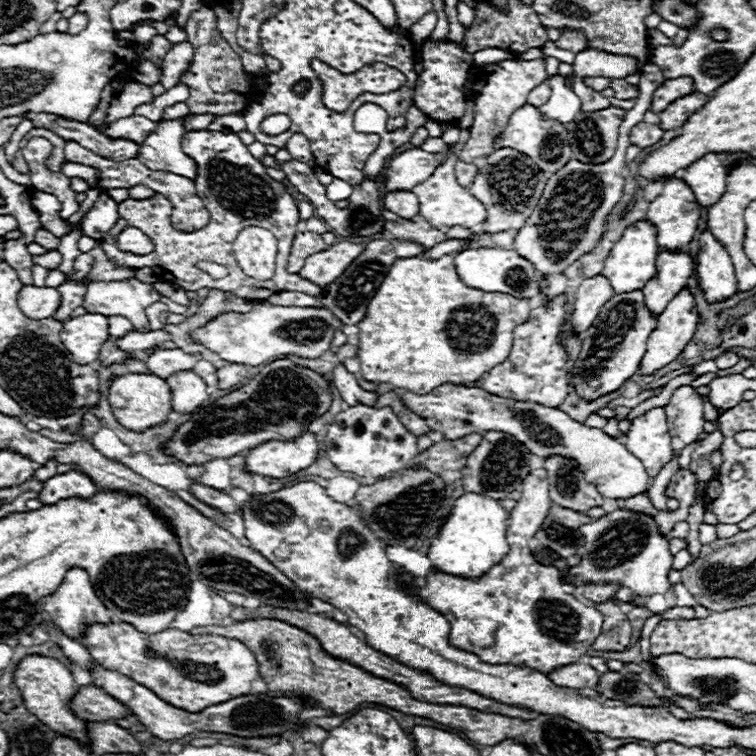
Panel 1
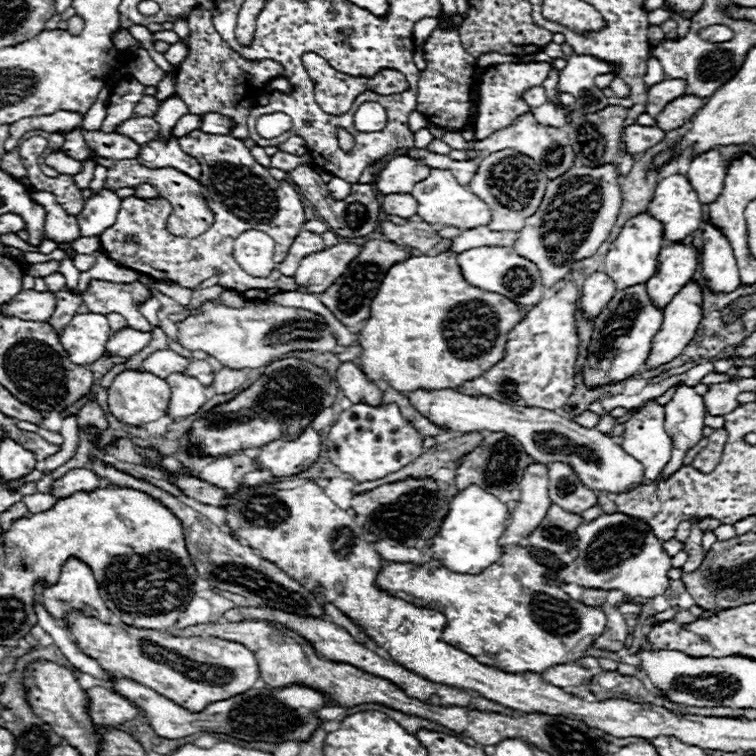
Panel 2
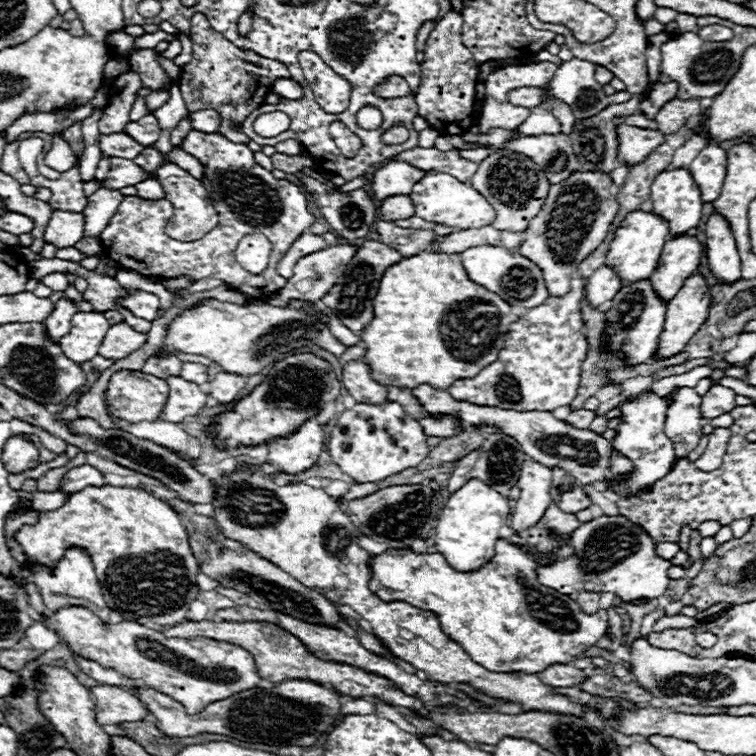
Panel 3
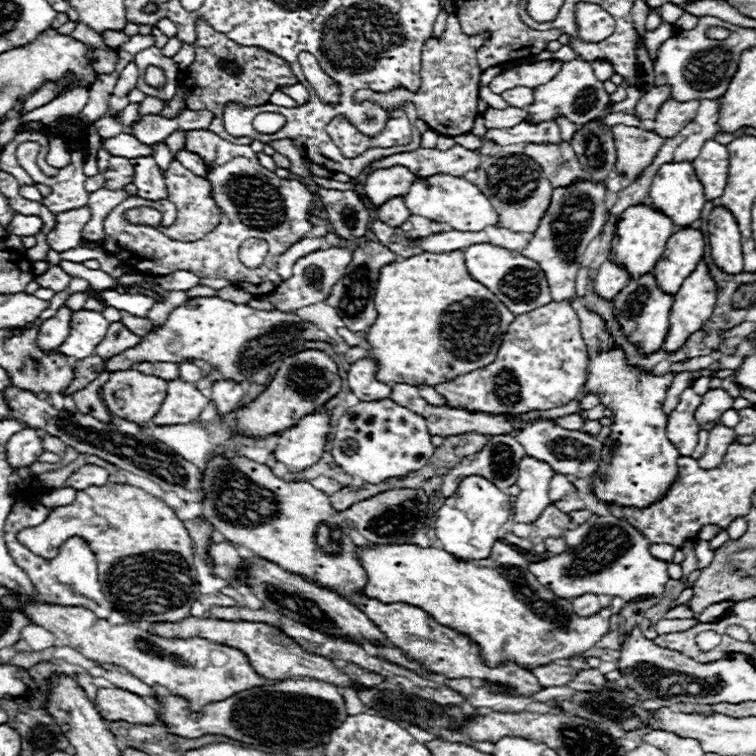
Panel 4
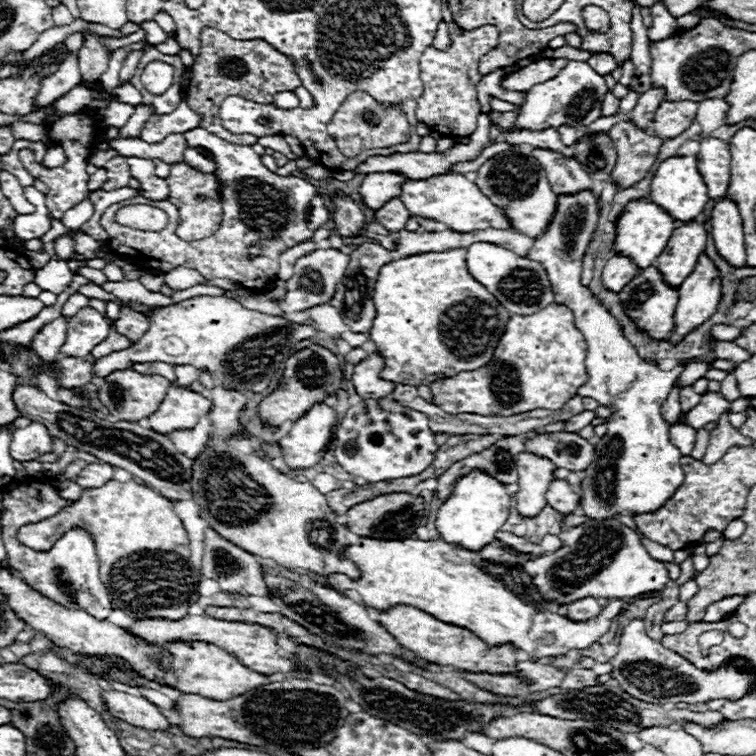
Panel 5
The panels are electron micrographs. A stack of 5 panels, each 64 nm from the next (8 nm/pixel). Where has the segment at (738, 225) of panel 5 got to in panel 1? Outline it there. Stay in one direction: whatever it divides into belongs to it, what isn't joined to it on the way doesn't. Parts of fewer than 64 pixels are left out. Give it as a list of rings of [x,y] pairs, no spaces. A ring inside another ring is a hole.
[[[708,230],[700,234],[700,250],[694,258],[694,268],[698,276],[698,288],[706,302],[722,302],[736,294],[736,276],[730,256]]]

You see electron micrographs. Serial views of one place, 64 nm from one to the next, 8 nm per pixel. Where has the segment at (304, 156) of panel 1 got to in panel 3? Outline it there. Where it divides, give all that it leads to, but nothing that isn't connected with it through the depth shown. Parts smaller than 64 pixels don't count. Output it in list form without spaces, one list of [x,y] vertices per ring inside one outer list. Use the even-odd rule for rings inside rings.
[[[286,140],[286,142],[276,144],[276,150],[278,152],[284,152],[288,156],[298,156],[298,154],[304,152],[304,146],[300,142],[296,142],[296,140]]]

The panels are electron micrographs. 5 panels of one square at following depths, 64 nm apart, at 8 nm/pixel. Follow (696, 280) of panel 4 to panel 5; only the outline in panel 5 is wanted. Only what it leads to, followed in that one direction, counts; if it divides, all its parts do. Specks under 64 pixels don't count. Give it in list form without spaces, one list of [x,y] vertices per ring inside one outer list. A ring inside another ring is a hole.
[[[702,254],[694,272],[678,288],[680,300],[674,310],[674,330],[668,338],[672,344],[678,344],[684,334],[704,324],[716,312],[722,298],[720,288],[722,284],[714,262]]]

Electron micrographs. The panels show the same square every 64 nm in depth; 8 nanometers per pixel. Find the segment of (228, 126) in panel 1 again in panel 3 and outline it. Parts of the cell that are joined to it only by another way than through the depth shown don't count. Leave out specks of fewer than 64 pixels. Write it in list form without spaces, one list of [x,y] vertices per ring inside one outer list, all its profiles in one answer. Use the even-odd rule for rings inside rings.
[[[202,110],[202,112],[196,112],[196,114],[188,114],[192,118],[192,128],[196,130],[204,130],[204,132],[220,132],[220,114],[216,112],[210,112],[210,110]]]

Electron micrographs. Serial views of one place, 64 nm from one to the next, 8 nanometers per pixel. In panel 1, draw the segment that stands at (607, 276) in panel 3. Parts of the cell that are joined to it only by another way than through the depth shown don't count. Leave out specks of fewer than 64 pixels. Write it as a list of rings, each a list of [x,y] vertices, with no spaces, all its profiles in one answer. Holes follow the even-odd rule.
[[[594,276],[594,278],[584,280],[576,292],[574,308],[572,308],[570,320],[568,320],[574,334],[588,330],[592,326],[596,314],[604,306],[604,302],[608,302],[612,296],[614,296],[612,288],[608,286],[608,280],[604,276]]]

